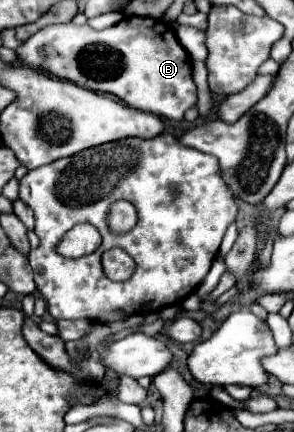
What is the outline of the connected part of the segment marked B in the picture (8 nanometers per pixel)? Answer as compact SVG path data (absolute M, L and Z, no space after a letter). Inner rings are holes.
M128 17L128 19L122 19L118 25L102 29L102 31L96 31L88 25L80 27L74 23L48 25L40 29L36 35L32 35L28 41L24 41L22 49L16 49L16 53L22 63L34 69L48 71L58 79L72 81L80 87L86 87L98 93L116 95L128 107L162 115L164 119L170 119L170 121L182 121L184 113L196 105L196 85L192 81L190 57L178 43L174 29L160 19Z

